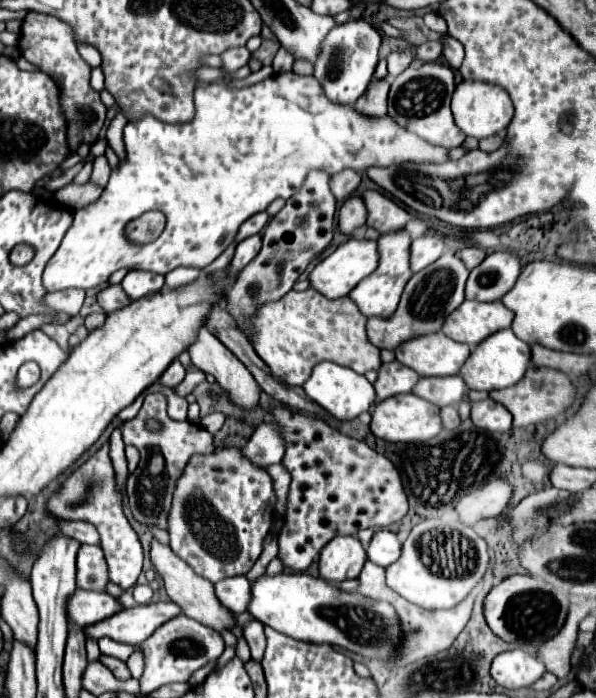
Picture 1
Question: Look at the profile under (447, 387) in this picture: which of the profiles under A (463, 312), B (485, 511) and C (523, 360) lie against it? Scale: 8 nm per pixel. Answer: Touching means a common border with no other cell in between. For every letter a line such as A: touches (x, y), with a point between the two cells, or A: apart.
A: apart
B: apart
C: touches (464, 381)

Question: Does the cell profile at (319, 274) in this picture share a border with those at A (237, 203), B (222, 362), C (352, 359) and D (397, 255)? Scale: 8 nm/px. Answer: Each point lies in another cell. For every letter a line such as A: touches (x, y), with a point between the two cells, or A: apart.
A: apart
B: apart
C: touches (327, 296)
D: touches (371, 272)

